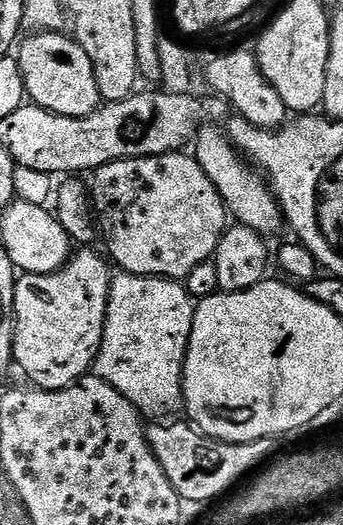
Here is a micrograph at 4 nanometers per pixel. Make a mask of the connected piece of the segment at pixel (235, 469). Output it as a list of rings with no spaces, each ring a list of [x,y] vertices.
[[[177,421],[150,425],[146,429],[145,438],[149,442],[155,460],[159,460],[167,480],[171,480],[171,488],[175,488],[181,501],[209,504],[212,498],[227,493],[240,478],[248,479],[262,463],[274,457],[273,445],[275,442],[272,438],[260,438],[243,444],[214,442],[212,438],[207,438],[194,429],[188,421]]]

